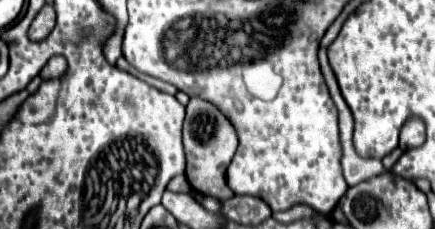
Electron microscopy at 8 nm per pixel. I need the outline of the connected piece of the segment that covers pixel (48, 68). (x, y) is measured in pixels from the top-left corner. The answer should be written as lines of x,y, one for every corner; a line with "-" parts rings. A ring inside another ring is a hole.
54,56
54,58
50,58
48,64
42,68
40,76
42,76
42,80
52,80
52,78
60,78
60,76
64,74
64,70
66,70
64,58
62,58
62,56

